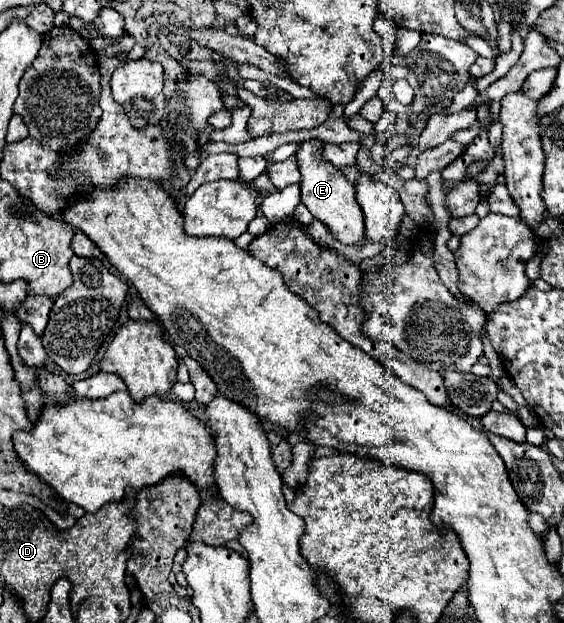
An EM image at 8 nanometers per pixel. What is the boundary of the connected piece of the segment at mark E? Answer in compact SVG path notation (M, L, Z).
M310 139L310 141L298 143L294 157L298 161L298 169L302 175L302 183L300 183L302 203L318 221L330 227L330 231L336 235L338 241L346 245L360 243L364 239L364 217L356 201L356 189L336 165L332 165L322 157L322 153L324 153L322 139Z

